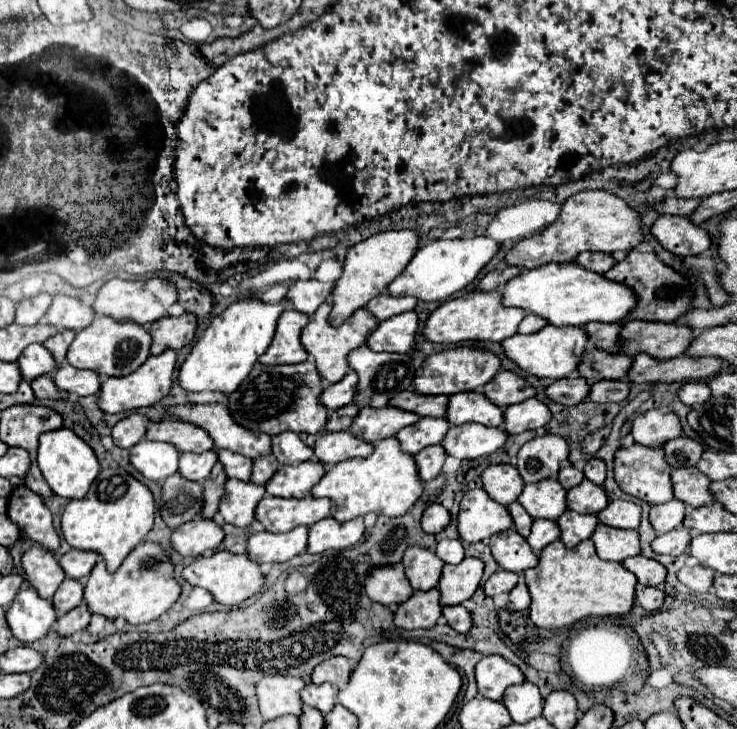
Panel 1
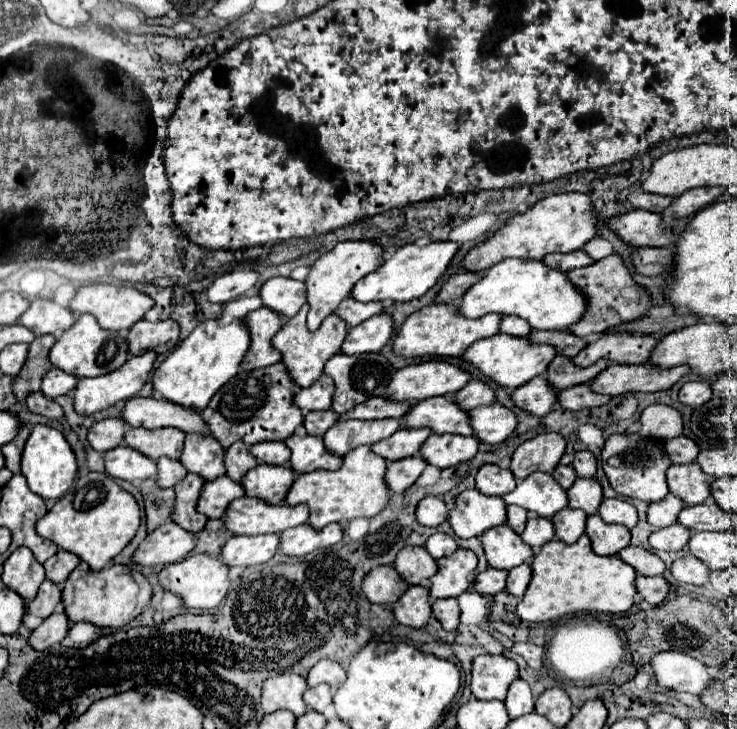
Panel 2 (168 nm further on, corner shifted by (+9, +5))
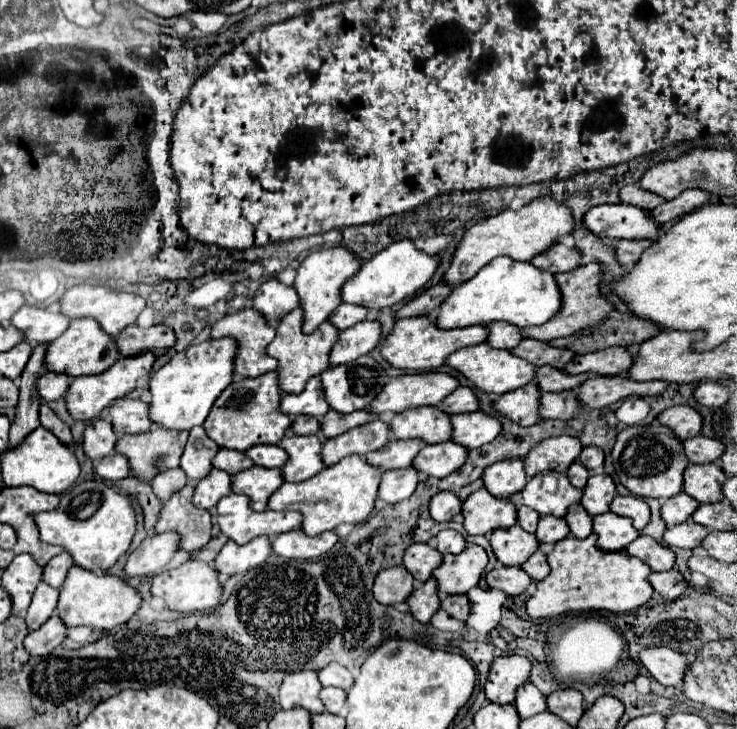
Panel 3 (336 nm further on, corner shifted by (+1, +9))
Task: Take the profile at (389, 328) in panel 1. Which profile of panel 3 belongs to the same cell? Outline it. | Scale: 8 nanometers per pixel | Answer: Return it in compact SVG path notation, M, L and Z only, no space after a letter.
M363 320L351 328L339 332L339 338L329 354L329 366L341 366L369 354L379 344L381 324L377 320Z

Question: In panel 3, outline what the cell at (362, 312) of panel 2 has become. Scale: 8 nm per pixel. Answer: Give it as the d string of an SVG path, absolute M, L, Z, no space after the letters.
M339 304L335 308L335 312L329 316L329 322L337 328L337 330L345 330L347 326L353 326L355 322L365 320L367 310L353 306L353 304Z

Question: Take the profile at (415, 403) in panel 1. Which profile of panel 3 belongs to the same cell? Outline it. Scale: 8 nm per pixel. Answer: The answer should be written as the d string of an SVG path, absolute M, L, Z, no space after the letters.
M329 410L325 416L323 416L323 436L329 440L329 438L335 438L335 436L341 436L345 434L347 430L351 428L357 428L361 424L367 424L371 420L371 416L367 416L367 410L359 410L359 412L351 412L351 416L339 416L339 412L335 410Z

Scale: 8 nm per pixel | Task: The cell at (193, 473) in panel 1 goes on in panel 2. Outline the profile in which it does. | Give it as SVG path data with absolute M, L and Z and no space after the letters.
M167 456L157 460L159 466L159 474L157 474L157 482L161 488L169 488L175 486L179 480L183 480L183 476L187 476L185 466L181 464L181 460L171 460Z

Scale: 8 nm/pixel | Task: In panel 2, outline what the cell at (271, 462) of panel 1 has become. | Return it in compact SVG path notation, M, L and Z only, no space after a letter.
M235 442L227 450L225 464L227 464L227 476L231 480L239 482L251 468L255 468L259 464L259 460L255 460L255 456L249 452L249 446L247 444Z

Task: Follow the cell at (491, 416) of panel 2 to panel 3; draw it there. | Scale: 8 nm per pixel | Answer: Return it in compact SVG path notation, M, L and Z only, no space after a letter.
M471 412L471 414L459 414L459 416L451 416L451 442L473 450L473 448L481 448L483 444L495 440L495 436L499 434L501 422L497 416L489 416L483 412Z

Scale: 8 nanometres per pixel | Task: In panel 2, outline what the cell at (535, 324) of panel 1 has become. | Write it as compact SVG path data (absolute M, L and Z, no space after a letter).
M505 316L499 330L511 336L527 336L531 332L531 326L527 324L527 320L521 320L519 316Z

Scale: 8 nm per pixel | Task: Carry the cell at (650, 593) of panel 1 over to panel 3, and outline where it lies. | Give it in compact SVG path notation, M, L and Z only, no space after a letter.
M667 570L667 572L653 572L649 576L651 586L655 592L659 592L665 600L675 600L687 590L687 580L679 570Z

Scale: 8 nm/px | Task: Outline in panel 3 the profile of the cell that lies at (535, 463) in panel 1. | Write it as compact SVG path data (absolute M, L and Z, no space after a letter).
M557 436L551 440L543 440L543 444L537 444L525 456L525 462L523 462L525 472L527 476L537 476L549 470L567 472L567 468L575 462L579 452L581 452L579 438Z

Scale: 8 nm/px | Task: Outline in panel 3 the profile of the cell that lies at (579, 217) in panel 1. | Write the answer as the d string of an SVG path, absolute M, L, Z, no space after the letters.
M549 196L537 198L519 210L507 208L497 216L485 218L483 222L477 222L471 228L467 228L467 232L455 246L455 254L449 270L443 276L443 282L449 286L457 286L469 280L471 276L475 276L485 264L489 264L497 256L511 256L513 260L529 262L531 256L545 252L555 242L557 236L569 234L569 232L573 232L571 210L565 208L563 204L557 204Z

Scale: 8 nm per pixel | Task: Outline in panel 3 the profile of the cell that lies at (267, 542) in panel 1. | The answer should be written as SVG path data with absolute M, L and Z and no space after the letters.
M259 536L243 546L237 546L235 542L229 540L217 554L213 568L219 574L233 576L233 574L241 574L251 568L257 568L267 560L269 554L271 554L271 538L267 536Z

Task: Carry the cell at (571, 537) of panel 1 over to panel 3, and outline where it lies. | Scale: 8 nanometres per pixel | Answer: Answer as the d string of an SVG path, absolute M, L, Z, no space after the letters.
M581 504L571 506L565 520L571 528L571 534L577 536L577 538L587 538L593 532L593 516L587 514Z

